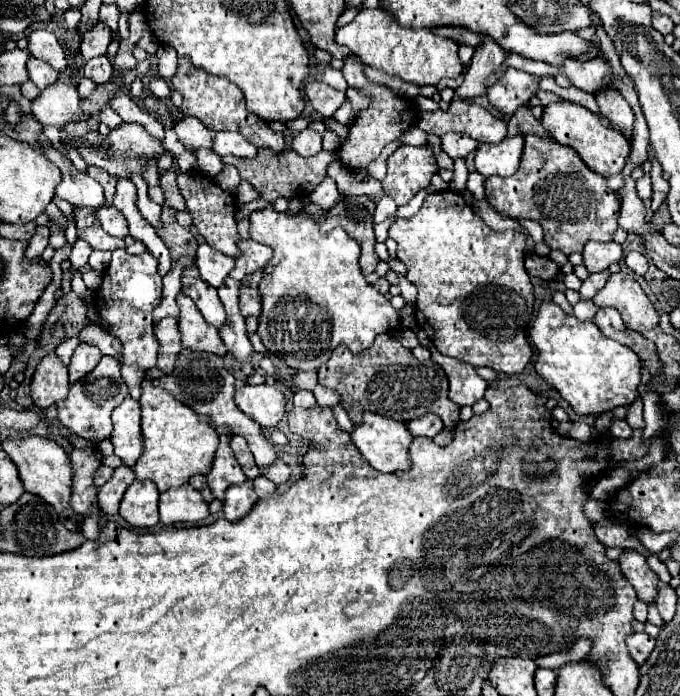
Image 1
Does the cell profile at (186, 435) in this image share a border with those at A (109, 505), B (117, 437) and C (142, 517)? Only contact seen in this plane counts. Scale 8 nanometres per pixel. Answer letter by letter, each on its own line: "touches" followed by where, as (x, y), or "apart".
A: touches (133, 472)
B: touches (141, 433)
C: touches (151, 482)

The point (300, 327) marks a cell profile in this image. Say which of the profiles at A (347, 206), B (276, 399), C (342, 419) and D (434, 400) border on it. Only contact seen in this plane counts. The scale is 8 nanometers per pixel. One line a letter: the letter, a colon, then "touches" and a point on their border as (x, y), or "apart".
A: touches (350, 237)
B: apart
C: apart
D: touches (351, 351)

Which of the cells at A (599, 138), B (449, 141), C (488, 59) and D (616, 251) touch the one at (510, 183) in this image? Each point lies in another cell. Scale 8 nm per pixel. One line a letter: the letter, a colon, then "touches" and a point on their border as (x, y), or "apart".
A: touches (578, 155)
B: apart
C: apart
D: touches (595, 240)

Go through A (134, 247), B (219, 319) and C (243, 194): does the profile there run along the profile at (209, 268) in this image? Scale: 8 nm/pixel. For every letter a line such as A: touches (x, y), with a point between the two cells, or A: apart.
A: apart
B: touches (203, 279)
C: apart

